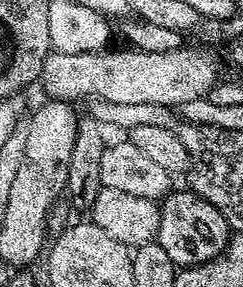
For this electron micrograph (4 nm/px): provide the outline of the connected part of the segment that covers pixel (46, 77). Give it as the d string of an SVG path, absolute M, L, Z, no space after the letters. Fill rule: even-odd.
M184 46L178 48L177 50L169 51L149 51L149 52L140 52L136 48L128 48L129 50L113 50L114 48L104 50L102 52L79 52L77 55L69 54L66 50L55 50L51 53L48 53L45 62L43 63L42 70L40 72L39 84L42 85L46 94L45 96L48 99L57 99L65 100L68 102L75 102L77 98L96 98L105 100L111 103L124 103L124 104L135 104L135 105L147 105L155 104L161 105L164 108L170 108L170 106L175 106L175 108L181 108L185 103L193 101L195 99L204 98L208 90L210 90L215 84L217 84L221 78L221 60L215 55L217 54L214 49L206 48L203 46L194 46L195 48L190 48L190 46Z

